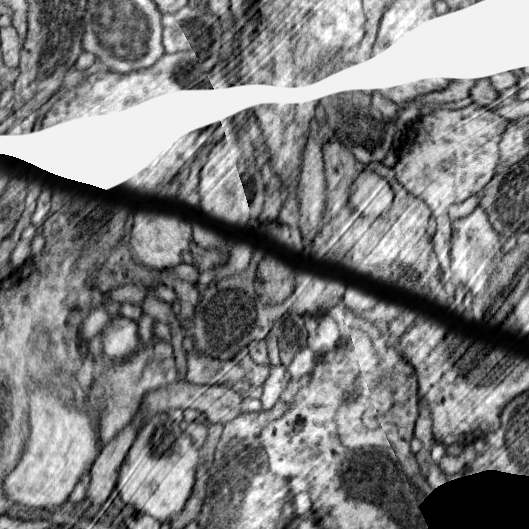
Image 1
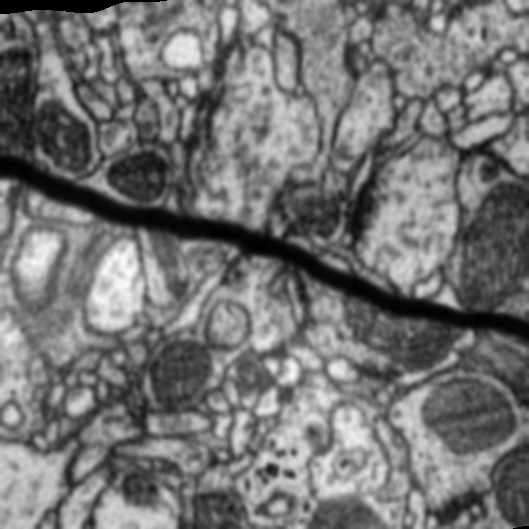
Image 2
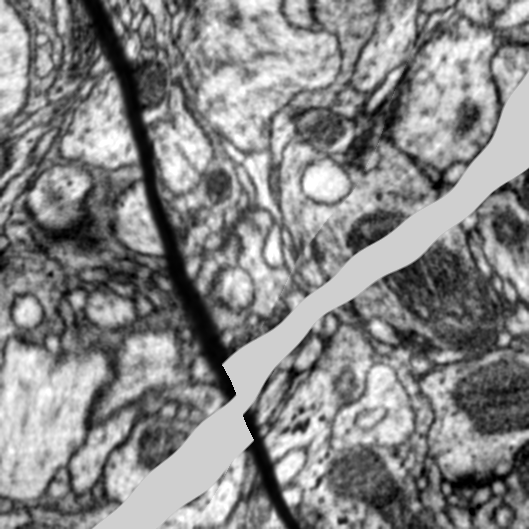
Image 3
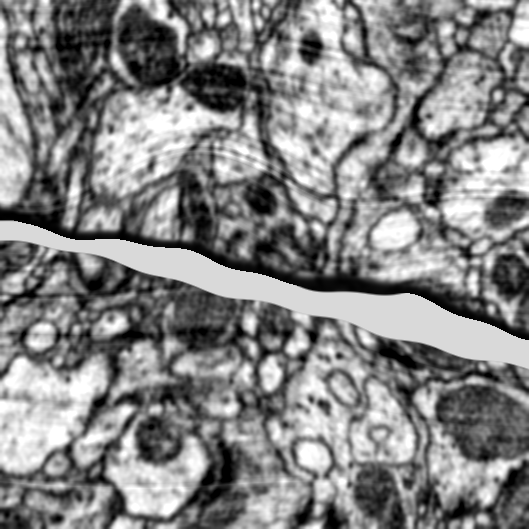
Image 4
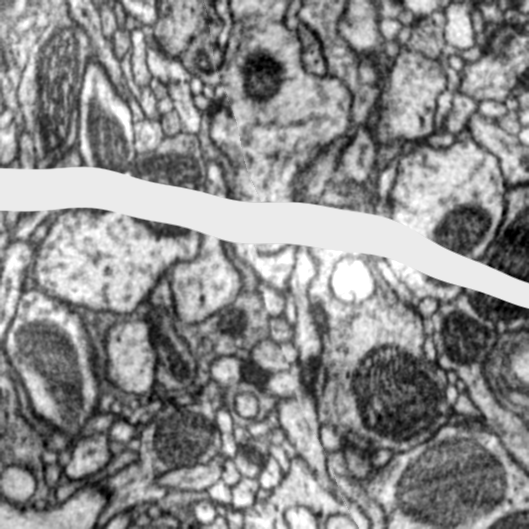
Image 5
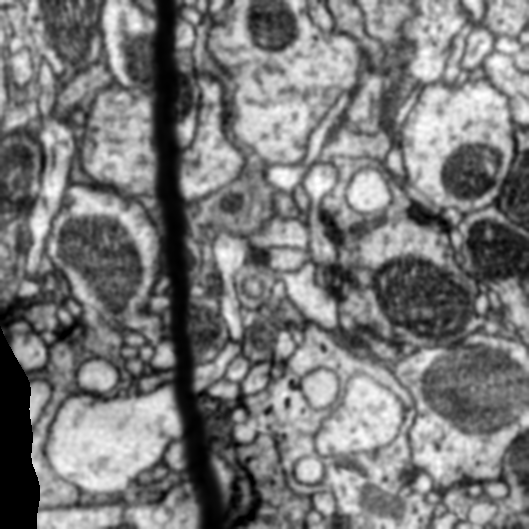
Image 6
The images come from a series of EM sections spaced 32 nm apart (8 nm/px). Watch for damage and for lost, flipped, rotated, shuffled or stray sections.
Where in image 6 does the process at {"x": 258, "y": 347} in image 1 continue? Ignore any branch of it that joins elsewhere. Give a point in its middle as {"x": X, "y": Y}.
{"x": 239, "y": 367}

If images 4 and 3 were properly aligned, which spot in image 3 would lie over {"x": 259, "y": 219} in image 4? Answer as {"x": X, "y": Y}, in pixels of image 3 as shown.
{"x": 223, "y": 208}

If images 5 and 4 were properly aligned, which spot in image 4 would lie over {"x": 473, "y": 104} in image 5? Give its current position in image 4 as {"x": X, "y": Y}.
{"x": 528, "y": 97}

